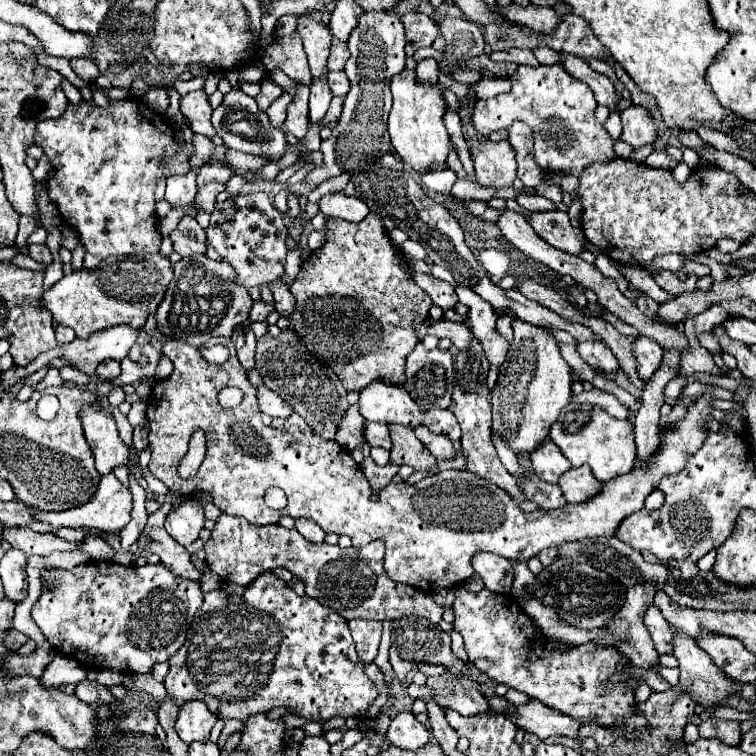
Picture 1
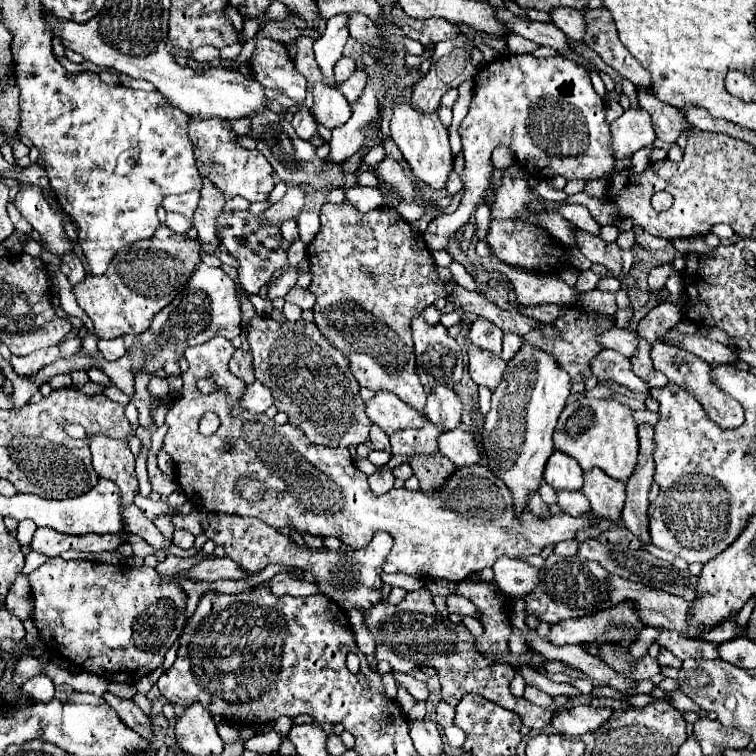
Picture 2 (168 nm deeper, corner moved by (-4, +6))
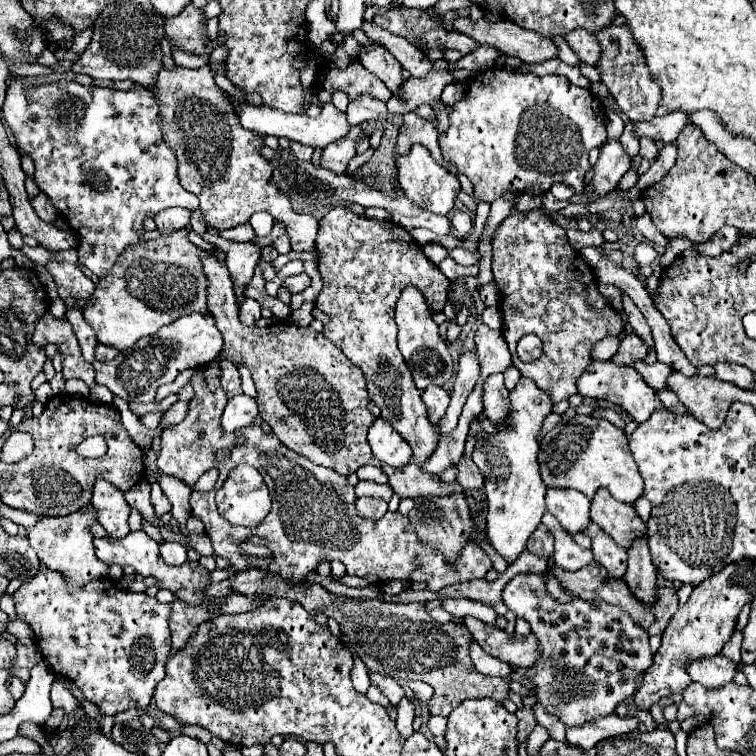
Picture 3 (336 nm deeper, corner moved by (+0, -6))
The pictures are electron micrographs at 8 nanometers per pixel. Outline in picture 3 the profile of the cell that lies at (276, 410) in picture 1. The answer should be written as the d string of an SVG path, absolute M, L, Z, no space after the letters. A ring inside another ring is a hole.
M240 394L228 400L224 414L222 414L222 432L238 432L240 428L246 428L254 424L254 418L258 416L258 404L252 396Z

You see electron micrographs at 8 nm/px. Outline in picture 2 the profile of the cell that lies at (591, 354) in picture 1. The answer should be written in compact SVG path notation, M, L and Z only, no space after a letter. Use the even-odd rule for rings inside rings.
M602 350L598 352L594 358L592 358L592 376L598 380L598 382L606 382L606 380L612 380L620 386L626 386L634 392L648 392L650 386L648 382L644 382L642 378L638 378L634 372L632 372L632 364L630 364L630 358L622 356L620 352L616 350Z

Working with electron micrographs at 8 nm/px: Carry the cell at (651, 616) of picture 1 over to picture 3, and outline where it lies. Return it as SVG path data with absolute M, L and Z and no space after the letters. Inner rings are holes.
M716 654L712 658L700 658L690 662L686 670L694 682L700 682L706 688L720 688L732 682L736 674L736 664L722 654Z

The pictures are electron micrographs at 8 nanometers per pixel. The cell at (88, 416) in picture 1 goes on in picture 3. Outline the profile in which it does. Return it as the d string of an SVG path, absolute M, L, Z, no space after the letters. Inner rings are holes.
M98 476L94 482L92 506L98 512L98 522L108 530L112 538L122 538L130 532L128 528L130 506L124 498L124 492L112 486L112 482L104 480L102 476Z

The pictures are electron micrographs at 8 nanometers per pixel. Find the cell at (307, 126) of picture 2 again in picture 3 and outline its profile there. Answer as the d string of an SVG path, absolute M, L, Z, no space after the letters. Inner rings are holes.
M290 142L290 152L292 152L296 158L300 158L300 160L310 160L314 148L304 146L304 144L298 144L298 142Z

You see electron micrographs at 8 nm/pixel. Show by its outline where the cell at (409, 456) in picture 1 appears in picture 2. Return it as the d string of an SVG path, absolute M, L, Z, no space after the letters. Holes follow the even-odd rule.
M412 456L410 462L414 476L420 480L420 488L424 492L432 492L432 490L440 490L444 486L444 482L448 480L448 476L452 472L456 472L456 466L448 460L448 458L434 458L430 456Z

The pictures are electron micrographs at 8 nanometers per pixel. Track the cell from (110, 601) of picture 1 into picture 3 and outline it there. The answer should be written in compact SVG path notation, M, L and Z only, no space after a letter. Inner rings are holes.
M46 566L22 584L14 592L16 612L34 630L36 644L50 668L68 680L72 680L84 694L86 700L94 702L102 714L114 716L130 708L146 708L152 700L156 684L166 676L166 660L170 656L170 604L160 604L154 596L146 592L132 592L120 588L110 578L96 578L86 586L74 586Z

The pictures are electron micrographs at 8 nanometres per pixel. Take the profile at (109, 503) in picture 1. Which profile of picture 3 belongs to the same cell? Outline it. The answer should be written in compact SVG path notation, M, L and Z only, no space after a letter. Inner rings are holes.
M90 504L68 516L42 516L34 524L34 528L26 530L26 536L44 566L64 572L70 584L88 584L94 578L108 576L108 566L100 562L94 554L94 544L92 544L94 542L94 536L92 536L94 522L96 522L96 510Z

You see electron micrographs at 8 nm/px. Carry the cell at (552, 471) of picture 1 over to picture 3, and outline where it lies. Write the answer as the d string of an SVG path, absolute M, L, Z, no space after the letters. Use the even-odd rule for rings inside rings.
M548 488L546 508L570 532L582 532L590 520L590 498L574 488Z

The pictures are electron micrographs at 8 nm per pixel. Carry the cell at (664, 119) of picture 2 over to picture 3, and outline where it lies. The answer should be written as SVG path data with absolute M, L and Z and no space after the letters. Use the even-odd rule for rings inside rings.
M640 138L640 156L642 158L654 160L658 156L658 152L660 152L660 148L656 146L654 138Z

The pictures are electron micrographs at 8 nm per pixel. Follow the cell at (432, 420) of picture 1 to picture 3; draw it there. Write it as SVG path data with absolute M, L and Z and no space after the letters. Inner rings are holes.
M432 386L432 388L426 388L426 390L424 390L422 400L424 400L426 408L428 408L428 418L430 418L430 422L436 426L436 424L442 420L442 416L446 414L446 408L448 408L448 404L450 404L448 392L446 392L442 386Z

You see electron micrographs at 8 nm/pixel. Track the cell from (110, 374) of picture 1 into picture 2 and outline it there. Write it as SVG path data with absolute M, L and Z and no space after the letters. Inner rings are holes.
M112 338L112 340L98 340L98 350L108 362L114 362L126 354L126 346L122 338Z

